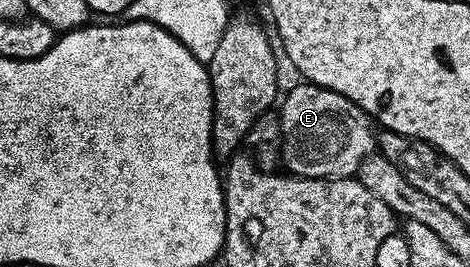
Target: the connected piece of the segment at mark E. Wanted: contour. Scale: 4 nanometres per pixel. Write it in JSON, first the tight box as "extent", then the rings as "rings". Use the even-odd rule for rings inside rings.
{"extent":[279,81,374,179],"rings":[[[301,81],[298,87],[291,88],[286,95],[284,92],[279,103],[279,114],[281,116],[280,162],[285,163],[284,170],[288,174],[302,179],[348,179],[356,176],[359,165],[368,155],[374,154],[374,120],[366,115],[362,107],[331,89],[318,87],[316,83]]]}

